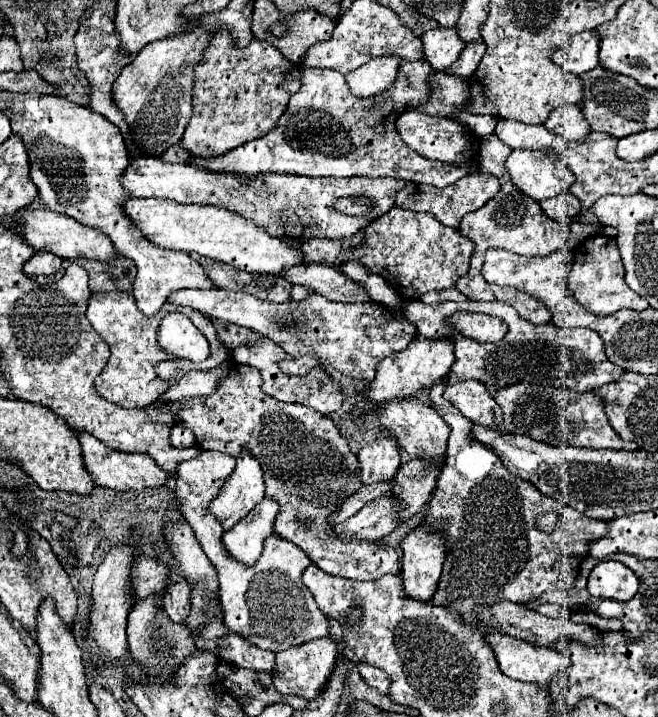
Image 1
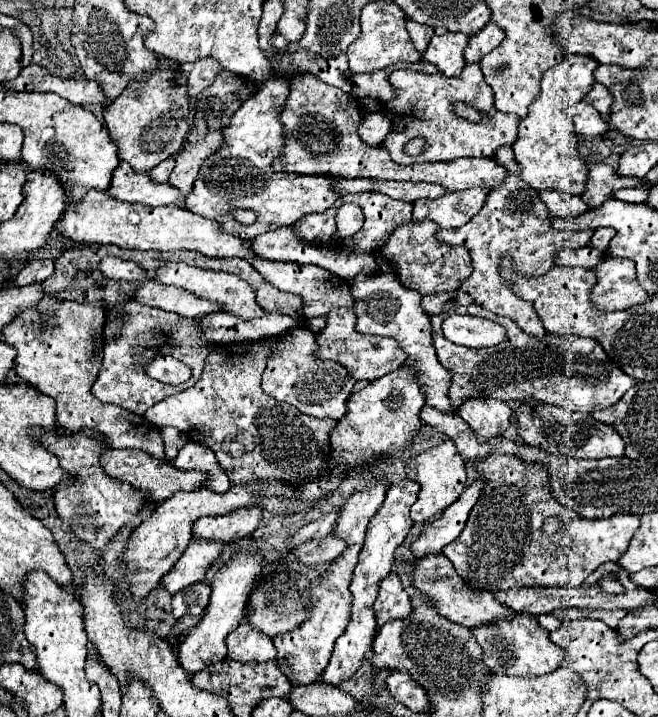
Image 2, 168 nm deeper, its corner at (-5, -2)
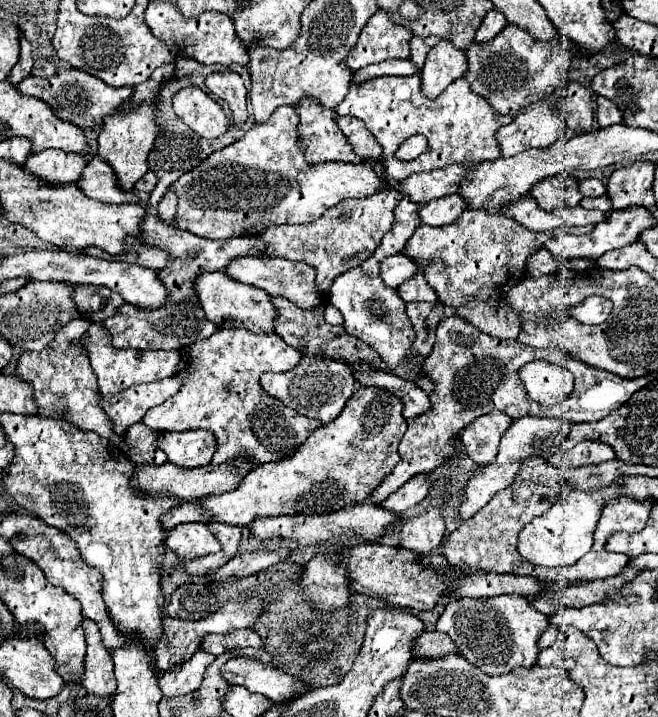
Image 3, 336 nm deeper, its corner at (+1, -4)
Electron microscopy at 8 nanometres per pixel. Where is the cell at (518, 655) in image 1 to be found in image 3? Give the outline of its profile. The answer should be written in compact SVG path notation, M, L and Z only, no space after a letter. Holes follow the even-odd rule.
M500 595L492 599L456 599L440 615L436 629L450 635L468 663L480 667L486 675L504 675L518 667L534 667L538 659L538 637L550 625L548 617L538 613L526 597Z

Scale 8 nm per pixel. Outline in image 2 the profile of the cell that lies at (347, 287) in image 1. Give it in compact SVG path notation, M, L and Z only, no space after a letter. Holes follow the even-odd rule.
M260 257L250 259L250 265L276 289L280 289L284 293L300 295L302 303L304 303L304 313L308 319L322 317L336 307L352 307L354 305L354 299L350 297L348 283L334 277L330 271L326 271L318 265L294 265L294 263L282 263L282 261L268 261L268 259L260 259Z

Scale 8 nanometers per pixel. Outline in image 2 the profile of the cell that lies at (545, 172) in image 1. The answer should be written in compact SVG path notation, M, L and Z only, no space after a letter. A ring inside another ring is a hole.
M564 57L558 65L542 77L540 97L530 105L528 115L520 121L518 139L512 145L514 159L520 165L520 177L534 185L534 189L560 189L566 193L582 195L586 189L588 169L578 153L578 137L568 107L580 101L596 83L594 69L598 63L592 57Z

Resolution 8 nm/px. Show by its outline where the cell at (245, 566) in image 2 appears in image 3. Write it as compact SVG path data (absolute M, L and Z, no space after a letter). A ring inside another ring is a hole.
M198 649L190 659L176 665L172 671L162 673L162 677L158 679L158 685L164 693L164 697L186 695L186 693L198 689L202 683L202 675L204 675L206 667L214 659L216 659L214 655L204 653L204 649Z

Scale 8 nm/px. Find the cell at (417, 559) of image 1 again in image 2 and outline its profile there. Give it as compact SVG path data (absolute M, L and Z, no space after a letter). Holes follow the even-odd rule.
M478 477L472 485L468 485L464 489L462 497L440 515L440 519L436 519L424 527L424 533L412 543L412 551L416 557L430 555L430 553L442 553L442 549L460 535L460 531L464 529L464 523L470 515L470 509L480 499L484 485L486 485L486 479Z

